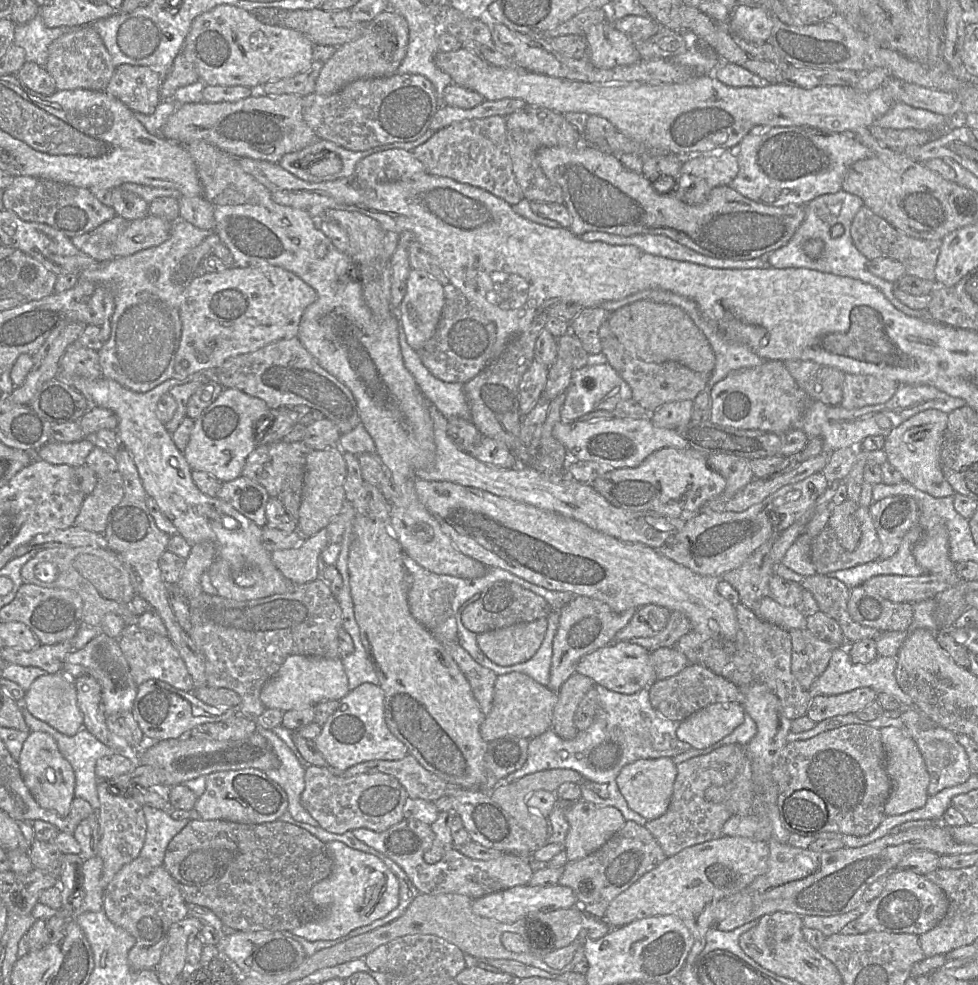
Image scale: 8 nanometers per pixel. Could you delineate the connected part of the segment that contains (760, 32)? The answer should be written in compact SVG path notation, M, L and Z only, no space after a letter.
M737 4L730 16L730 29L736 36L749 42L768 42L772 20L761 8Z

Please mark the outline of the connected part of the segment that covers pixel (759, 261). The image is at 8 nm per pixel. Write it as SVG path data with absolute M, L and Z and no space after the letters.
M590 231L580 236L585 242L603 242L612 245L632 245L643 252L677 261L691 262L710 268L720 269L753 269L771 267L766 260L767 255L751 260L729 260L712 258L681 245L663 235L639 234L620 236L601 231Z

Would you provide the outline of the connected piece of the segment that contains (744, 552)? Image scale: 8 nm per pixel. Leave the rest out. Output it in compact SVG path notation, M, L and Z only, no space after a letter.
M817 472L799 482L784 485L761 502L742 512L701 510L689 516L686 519L684 528L676 535L669 537L657 550L662 555L697 574L721 578L724 573L741 566L758 547L774 534L779 534L803 517L815 505L817 499L824 493L828 485L829 482L824 474Z

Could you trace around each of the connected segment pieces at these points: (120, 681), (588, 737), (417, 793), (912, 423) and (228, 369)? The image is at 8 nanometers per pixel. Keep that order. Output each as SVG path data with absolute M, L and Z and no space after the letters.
M100 631L82 649L72 650L67 655L61 673L72 680L83 675L94 677L101 686L106 716L133 709L138 686L131 676L128 662L122 653L118 639Z
M594 685L598 693L598 709L592 724L578 731L574 739L565 740L557 735L552 727L543 734L530 739L528 756L524 765L510 773L501 782L514 782L525 775L542 770L565 768L579 772L584 780L604 784L609 791L608 798L602 798L581 784L581 799L597 806L613 806L621 811L624 818L645 826L647 820L633 811L621 794L616 778L622 768L640 759L673 758L692 749L691 745L677 738L680 725L662 717L651 705L649 689L643 688L634 694L612 691L601 685Z
M410 754L401 760L370 760L358 763L344 772L332 772L346 777L378 772L392 775L405 788L408 797L431 802L444 796L450 787L437 775L426 770Z
M937 409L921 411L894 428L885 438L887 461L918 490L934 498L954 496L955 491L945 479L940 466L940 450L948 414Z
M298 337L276 341L254 352L227 359L215 370L215 379L224 388L235 388L262 399L270 410L295 406L316 409L336 425L341 435L361 423L351 391L320 366Z

